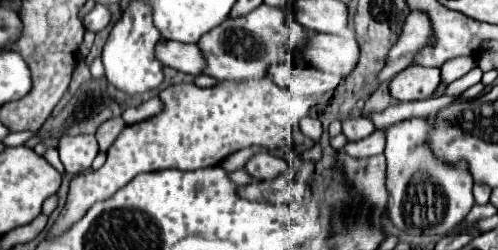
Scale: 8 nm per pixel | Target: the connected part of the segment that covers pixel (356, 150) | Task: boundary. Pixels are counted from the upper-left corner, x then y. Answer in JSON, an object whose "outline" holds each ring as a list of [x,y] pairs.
{"outline":[[[376,129],[370,137],[360,139],[360,141],[350,141],[348,145],[344,145],[344,153],[348,153],[350,157],[372,157],[372,155],[380,155],[384,151],[384,129]]]}

